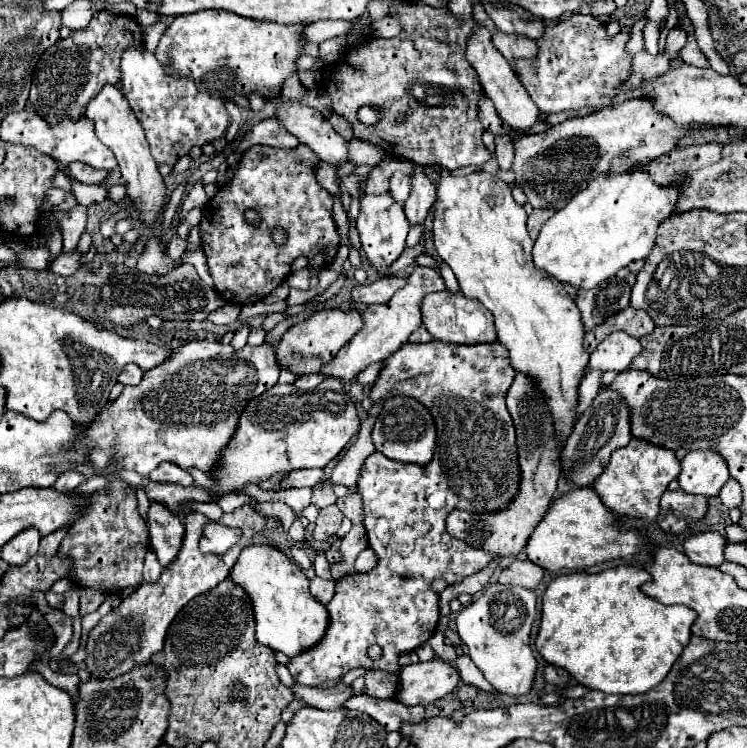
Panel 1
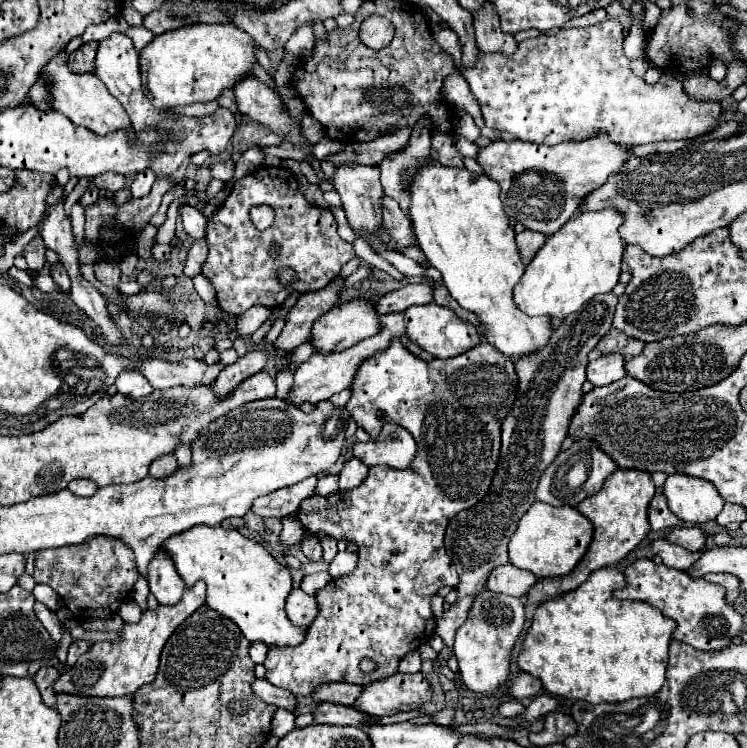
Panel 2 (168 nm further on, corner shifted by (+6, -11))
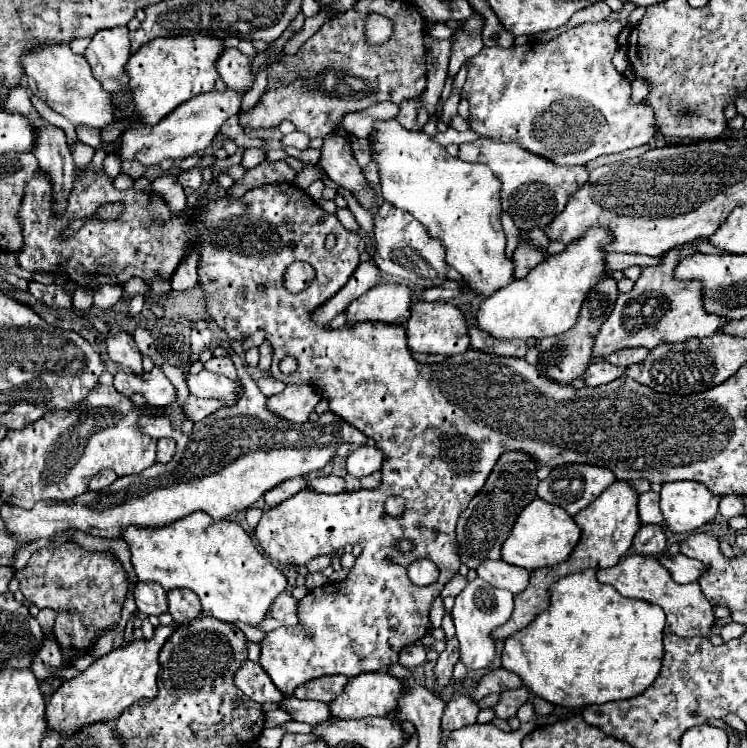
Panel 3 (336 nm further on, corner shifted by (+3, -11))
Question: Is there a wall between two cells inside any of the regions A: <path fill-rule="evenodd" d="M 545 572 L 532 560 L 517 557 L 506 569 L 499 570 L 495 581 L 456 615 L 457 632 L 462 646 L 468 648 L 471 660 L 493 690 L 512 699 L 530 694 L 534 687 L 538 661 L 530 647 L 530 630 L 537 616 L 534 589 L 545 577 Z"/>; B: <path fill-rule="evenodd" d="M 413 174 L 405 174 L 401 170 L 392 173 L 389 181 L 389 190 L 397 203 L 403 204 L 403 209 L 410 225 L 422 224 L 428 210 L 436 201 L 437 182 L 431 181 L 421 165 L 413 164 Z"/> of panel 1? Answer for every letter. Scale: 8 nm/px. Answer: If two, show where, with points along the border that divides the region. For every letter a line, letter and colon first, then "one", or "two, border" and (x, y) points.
A: two, border (495, 581), (502, 584), (524, 586), (533, 590)
B: two, border (410, 175), (410, 191), (403, 204)

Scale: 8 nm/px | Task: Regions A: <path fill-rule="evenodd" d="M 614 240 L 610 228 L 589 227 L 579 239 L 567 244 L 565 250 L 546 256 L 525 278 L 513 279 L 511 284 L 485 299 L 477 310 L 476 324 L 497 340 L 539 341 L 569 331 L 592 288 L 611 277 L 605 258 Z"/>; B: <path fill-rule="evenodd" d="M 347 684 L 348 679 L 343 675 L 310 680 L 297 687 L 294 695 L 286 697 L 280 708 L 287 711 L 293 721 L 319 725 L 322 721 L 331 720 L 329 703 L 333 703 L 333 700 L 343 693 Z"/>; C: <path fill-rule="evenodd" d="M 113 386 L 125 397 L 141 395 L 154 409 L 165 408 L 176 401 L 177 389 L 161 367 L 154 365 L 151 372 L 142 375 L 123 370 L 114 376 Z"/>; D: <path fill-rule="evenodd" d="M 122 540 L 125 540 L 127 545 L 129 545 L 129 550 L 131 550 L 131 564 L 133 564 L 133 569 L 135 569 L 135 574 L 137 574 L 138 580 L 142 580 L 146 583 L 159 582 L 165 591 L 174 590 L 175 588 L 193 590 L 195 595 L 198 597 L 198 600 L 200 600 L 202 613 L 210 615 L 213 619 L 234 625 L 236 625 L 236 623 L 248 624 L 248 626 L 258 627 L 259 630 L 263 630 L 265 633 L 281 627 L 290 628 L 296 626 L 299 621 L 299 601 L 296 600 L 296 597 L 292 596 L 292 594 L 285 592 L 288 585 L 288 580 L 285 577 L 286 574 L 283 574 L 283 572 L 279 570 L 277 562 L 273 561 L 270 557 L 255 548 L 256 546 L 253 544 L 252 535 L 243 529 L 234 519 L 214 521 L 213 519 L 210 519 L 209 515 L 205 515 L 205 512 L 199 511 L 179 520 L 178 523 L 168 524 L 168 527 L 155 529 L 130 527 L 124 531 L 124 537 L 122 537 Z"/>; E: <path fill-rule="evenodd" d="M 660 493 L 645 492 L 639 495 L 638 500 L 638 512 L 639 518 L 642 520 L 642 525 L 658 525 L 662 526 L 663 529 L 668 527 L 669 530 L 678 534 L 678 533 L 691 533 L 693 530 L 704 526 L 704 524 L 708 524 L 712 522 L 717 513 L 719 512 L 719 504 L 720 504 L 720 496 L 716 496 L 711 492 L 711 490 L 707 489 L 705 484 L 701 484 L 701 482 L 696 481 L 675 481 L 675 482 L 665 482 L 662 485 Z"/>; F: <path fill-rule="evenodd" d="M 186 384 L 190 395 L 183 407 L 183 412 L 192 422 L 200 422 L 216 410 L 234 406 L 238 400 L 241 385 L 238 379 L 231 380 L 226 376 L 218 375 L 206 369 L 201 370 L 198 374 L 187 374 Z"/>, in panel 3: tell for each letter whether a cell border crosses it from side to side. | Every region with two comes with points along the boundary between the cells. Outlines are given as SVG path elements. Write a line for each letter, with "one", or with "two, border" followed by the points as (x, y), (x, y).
A: one
B: two, border (294, 694), (299, 699), (318, 699), (328, 705)
C: one
D: two, border (284, 592), (273, 602), (271, 609), (259, 627)
E: two, border (660, 493), (660, 512), (666, 526)
F: two, border (190, 395), (202, 398), (218, 398), (226, 406)

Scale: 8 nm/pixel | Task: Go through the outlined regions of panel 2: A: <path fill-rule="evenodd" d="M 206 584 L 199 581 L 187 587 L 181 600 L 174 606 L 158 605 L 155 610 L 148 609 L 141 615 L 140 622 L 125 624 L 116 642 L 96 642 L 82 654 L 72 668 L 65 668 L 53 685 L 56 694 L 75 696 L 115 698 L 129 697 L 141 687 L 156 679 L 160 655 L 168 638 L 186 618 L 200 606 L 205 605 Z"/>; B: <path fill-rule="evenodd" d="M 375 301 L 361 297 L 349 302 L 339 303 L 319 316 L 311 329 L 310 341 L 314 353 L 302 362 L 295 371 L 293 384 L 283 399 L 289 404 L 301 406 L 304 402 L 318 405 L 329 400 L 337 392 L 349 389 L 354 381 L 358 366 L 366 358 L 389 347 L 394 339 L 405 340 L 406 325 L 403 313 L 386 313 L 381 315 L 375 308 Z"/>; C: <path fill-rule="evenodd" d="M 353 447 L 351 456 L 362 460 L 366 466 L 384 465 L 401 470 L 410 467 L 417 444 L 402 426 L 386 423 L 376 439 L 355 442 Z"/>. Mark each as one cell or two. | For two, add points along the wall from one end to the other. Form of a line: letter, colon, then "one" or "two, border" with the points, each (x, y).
A: one
B: two, border (381, 315), (382, 326), (373, 335), (361, 339), (354, 345), (341, 351), (315, 351)
C: one

